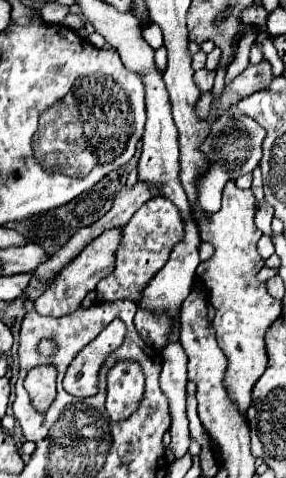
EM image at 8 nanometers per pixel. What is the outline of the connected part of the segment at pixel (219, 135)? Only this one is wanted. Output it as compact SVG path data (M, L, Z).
M223 113L219 117L219 121L215 125L211 125L211 133L201 147L201 151L209 159L209 171L199 179L199 199L197 201L203 211L207 211L207 213L217 211L221 205L223 185L229 179L237 179L239 175L245 175L259 165L263 137L265 137L265 129L245 115L229 117L227 113Z

